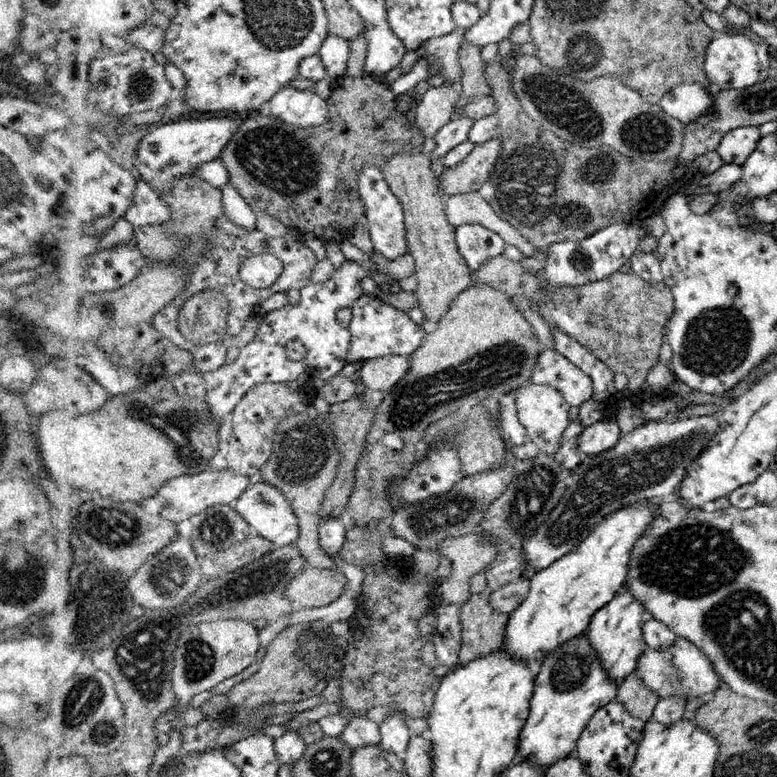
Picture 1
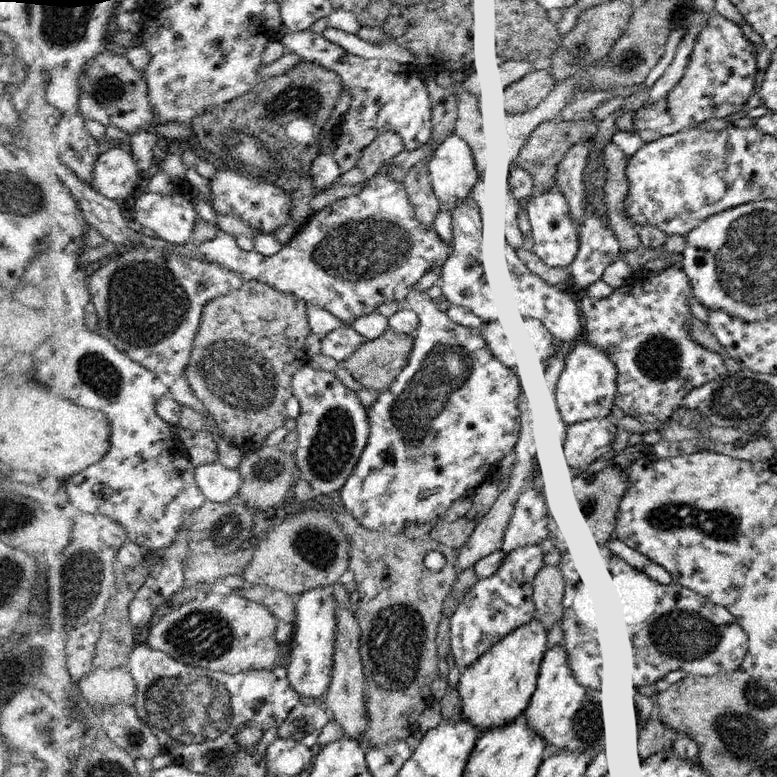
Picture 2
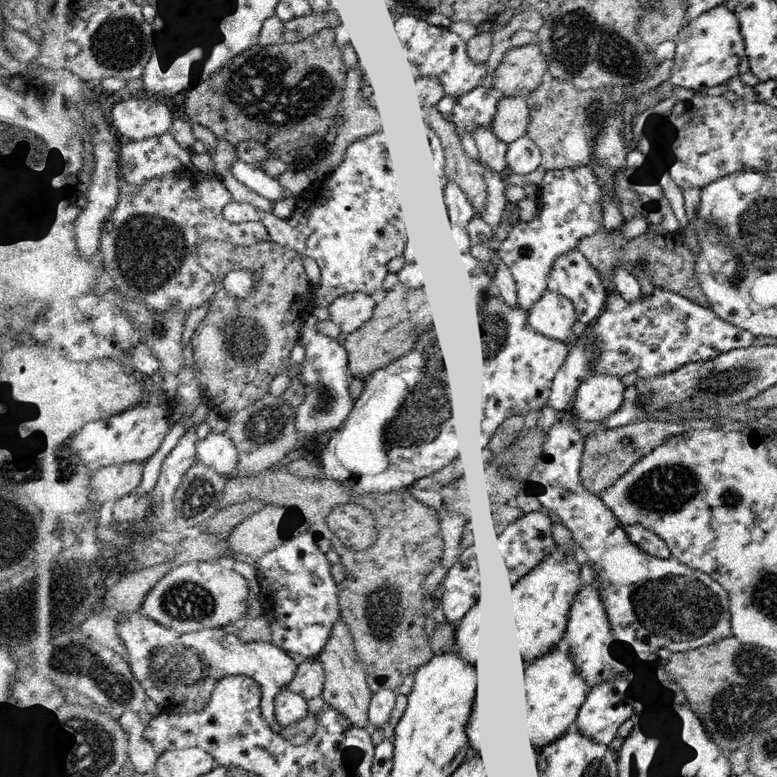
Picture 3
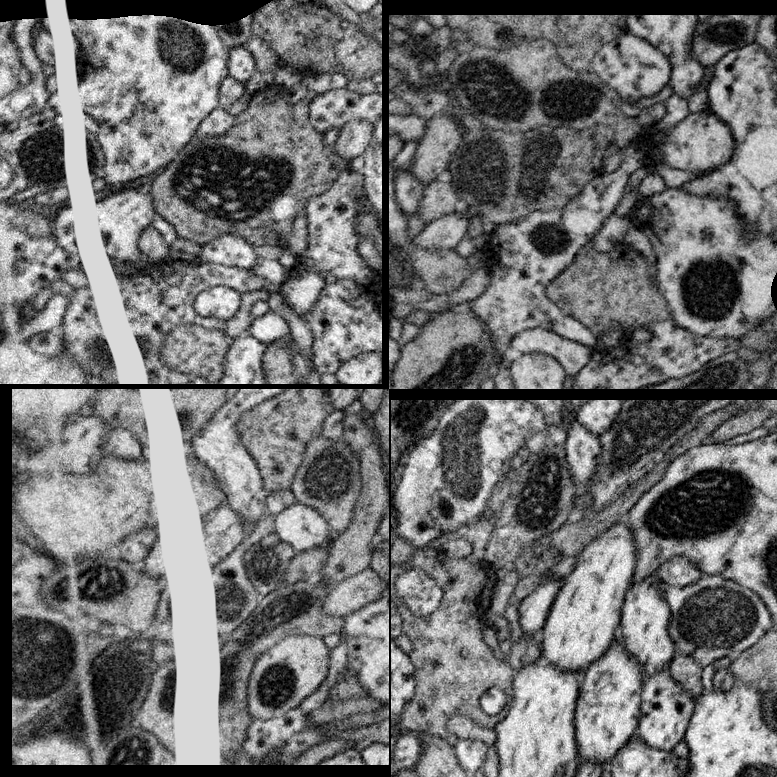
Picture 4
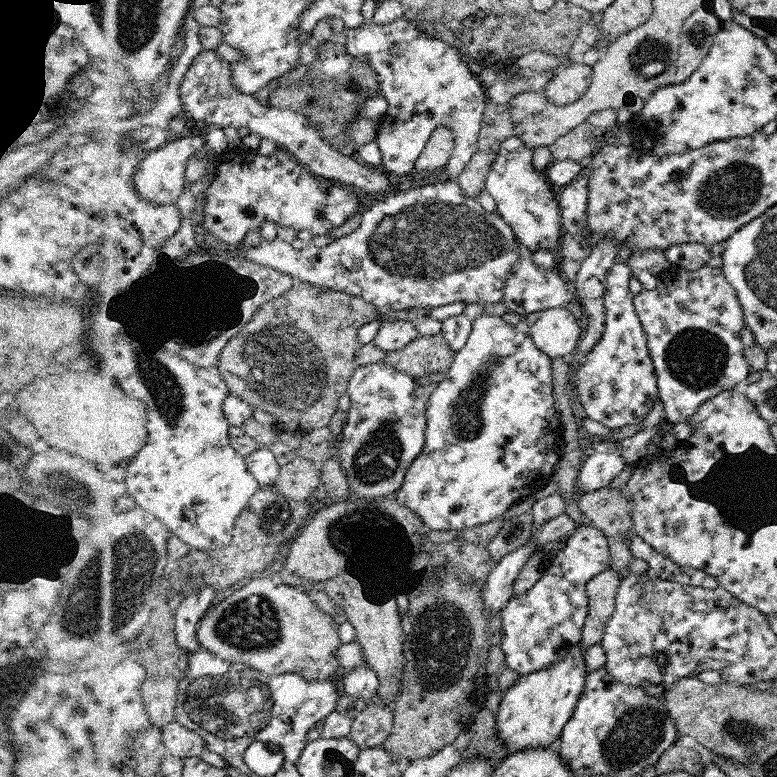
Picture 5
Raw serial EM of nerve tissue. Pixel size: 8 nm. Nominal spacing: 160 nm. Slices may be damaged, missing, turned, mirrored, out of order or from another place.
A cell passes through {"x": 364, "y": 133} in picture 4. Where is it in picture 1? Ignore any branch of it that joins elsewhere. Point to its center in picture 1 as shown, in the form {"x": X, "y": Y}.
{"x": 437, "y": 107}

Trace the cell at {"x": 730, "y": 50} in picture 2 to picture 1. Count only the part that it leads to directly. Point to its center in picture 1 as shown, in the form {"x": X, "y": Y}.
{"x": 690, "y": 102}

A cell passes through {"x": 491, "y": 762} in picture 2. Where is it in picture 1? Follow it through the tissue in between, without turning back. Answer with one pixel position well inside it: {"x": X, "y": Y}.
{"x": 572, "y": 686}

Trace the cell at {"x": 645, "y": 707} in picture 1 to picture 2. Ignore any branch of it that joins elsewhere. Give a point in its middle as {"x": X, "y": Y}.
{"x": 656, "y": 738}

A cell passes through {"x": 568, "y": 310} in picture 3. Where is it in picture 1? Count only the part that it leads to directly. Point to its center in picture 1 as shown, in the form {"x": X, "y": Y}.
{"x": 543, "y": 411}

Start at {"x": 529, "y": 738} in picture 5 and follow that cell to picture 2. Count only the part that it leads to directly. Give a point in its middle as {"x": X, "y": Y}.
{"x": 497, "y": 689}

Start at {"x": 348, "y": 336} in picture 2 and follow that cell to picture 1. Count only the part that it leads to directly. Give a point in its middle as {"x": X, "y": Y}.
{"x": 380, "y": 374}

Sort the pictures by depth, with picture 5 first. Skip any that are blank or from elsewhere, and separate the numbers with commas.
5, 2, 3, 4, 1

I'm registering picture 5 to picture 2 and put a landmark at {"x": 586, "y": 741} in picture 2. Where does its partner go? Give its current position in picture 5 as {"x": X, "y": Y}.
{"x": 637, "y": 737}

